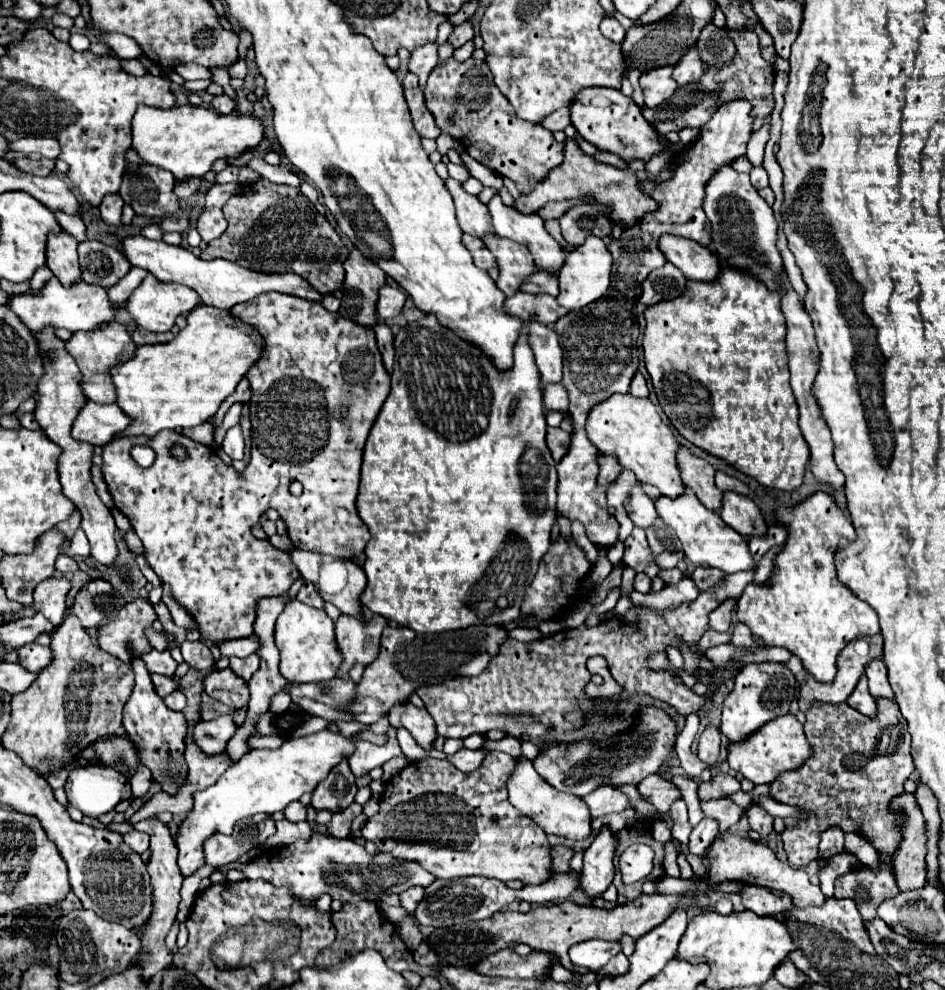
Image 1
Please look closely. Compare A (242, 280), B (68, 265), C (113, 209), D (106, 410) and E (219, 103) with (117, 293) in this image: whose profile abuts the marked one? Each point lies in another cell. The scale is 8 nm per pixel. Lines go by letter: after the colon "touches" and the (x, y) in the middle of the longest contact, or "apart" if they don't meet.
A: touches (140, 268)
B: apart
C: apart
D: apart
E: apart

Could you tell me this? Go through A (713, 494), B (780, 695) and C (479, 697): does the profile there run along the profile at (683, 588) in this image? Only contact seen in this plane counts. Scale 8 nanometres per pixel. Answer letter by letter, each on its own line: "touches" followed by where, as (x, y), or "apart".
A: apart
B: apart
C: touches (667, 612)

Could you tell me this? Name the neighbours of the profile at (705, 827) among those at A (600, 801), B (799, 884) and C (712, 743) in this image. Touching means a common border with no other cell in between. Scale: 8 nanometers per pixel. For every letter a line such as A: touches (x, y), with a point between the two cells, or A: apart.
A: apart
B: touches (712, 843)
C: apart

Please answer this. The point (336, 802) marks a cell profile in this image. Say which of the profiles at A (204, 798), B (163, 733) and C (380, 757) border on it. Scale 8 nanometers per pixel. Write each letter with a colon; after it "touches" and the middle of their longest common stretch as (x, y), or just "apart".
A: touches (328, 773)
B: apart
C: touches (350, 768)

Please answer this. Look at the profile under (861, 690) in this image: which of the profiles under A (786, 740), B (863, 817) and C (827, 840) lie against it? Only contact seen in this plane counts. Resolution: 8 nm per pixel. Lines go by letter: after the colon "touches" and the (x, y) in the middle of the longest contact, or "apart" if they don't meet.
A: apart
B: touches (863, 713)
C: apart

